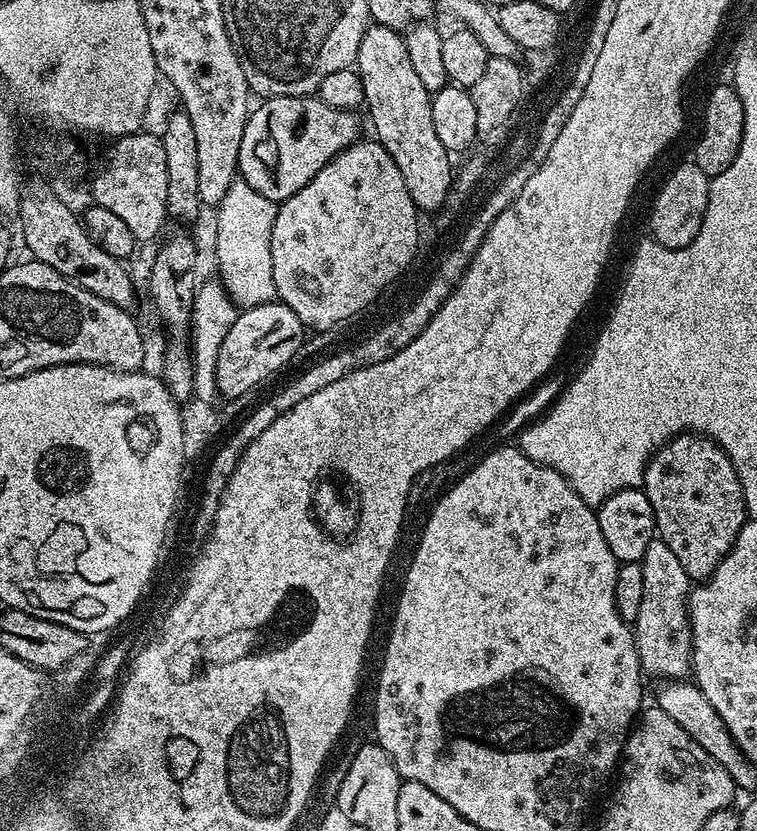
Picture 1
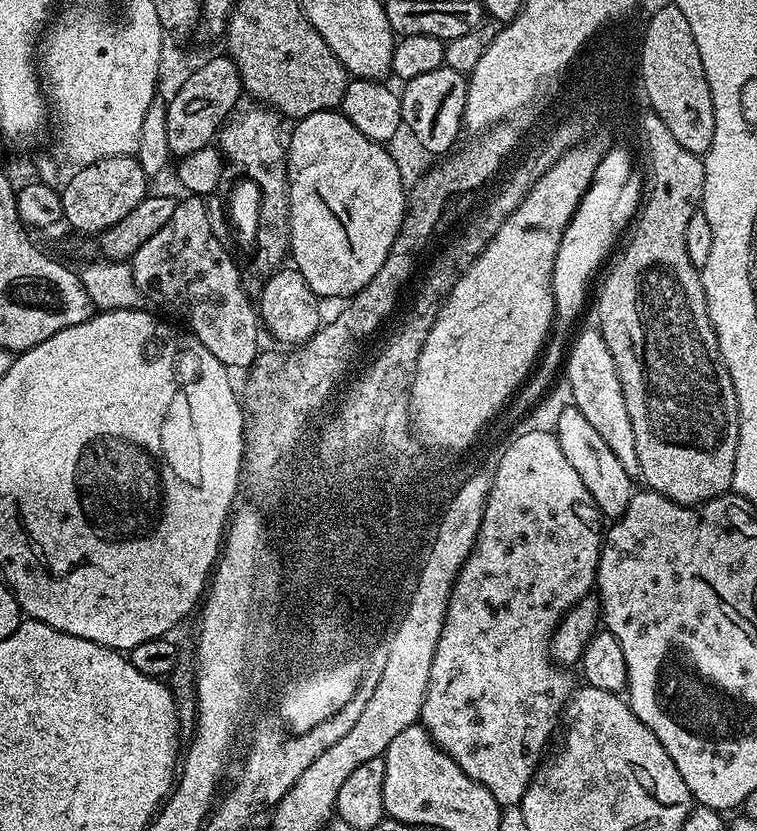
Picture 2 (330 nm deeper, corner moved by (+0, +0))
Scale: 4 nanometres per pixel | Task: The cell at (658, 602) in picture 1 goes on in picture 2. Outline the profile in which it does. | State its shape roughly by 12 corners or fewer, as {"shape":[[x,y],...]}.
{"shape":[[595,327],[566,355],[571,403],[640,476],[610,346]]}

